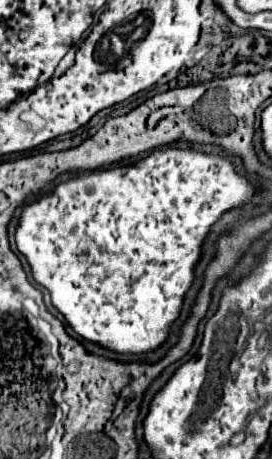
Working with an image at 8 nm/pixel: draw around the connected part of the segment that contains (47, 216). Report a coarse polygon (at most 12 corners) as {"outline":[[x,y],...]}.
{"outline":[[176,147],[24,207],[18,251],[86,341],[156,349],[212,223],[254,199]]}

